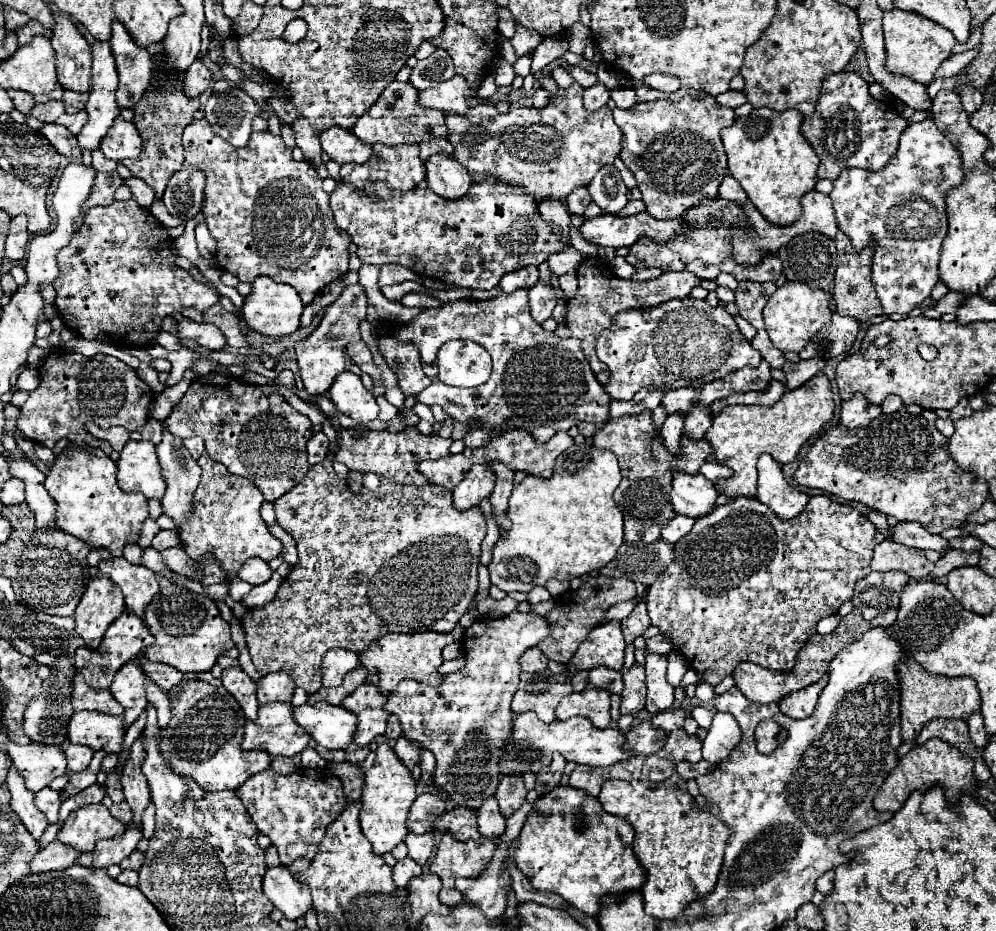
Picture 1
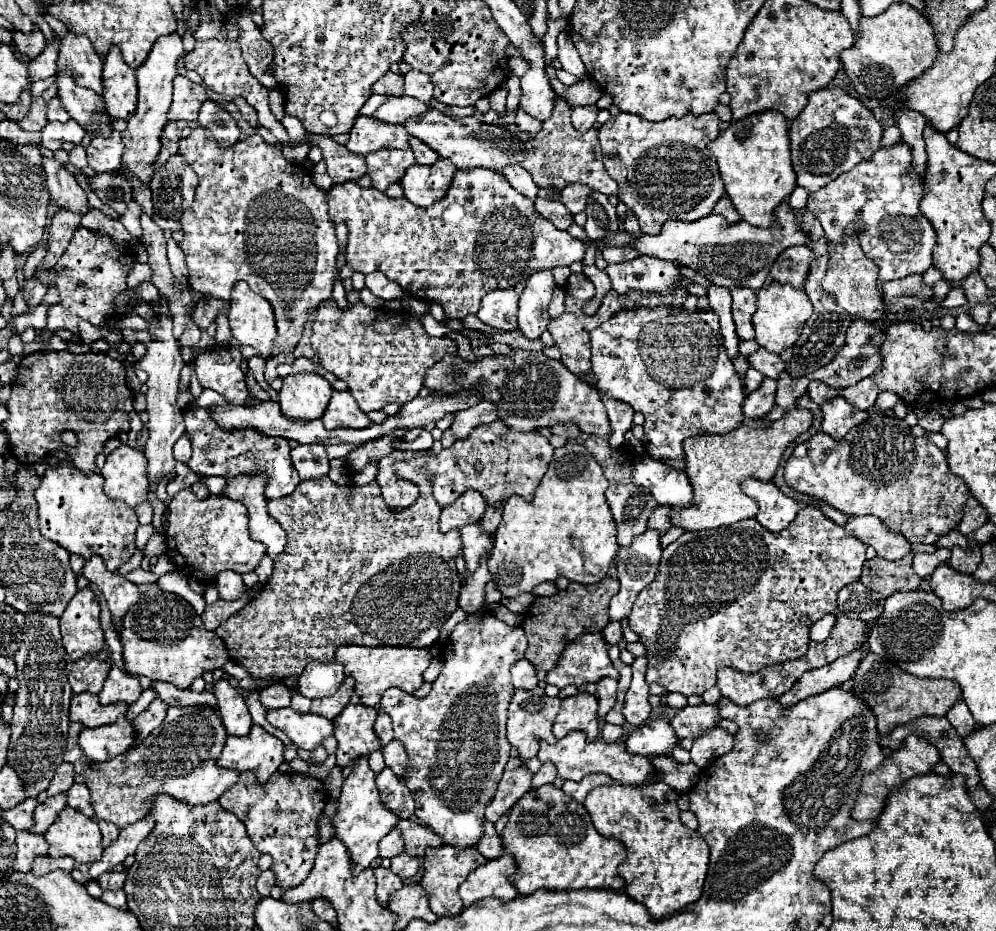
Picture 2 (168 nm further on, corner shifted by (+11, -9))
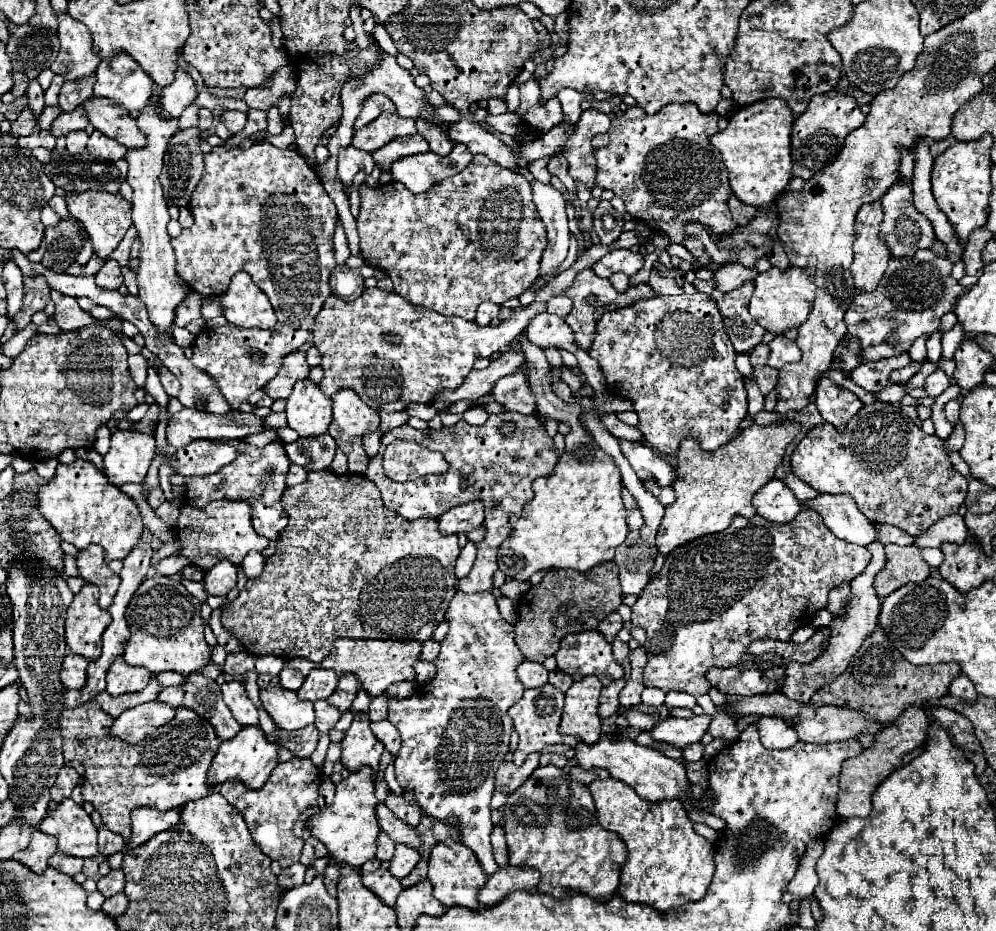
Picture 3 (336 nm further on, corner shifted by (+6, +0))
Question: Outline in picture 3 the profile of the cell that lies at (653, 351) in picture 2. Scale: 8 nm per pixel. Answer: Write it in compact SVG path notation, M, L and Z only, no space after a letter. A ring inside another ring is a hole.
M703 292L693 296L659 296L603 312L589 354L599 362L607 380L607 390L633 402L635 412L639 414L637 428L643 432L651 448L661 454L675 454L679 442L689 436L697 438L701 448L717 450L731 440L747 416L747 394L741 374L735 368L733 344L729 344L729 336L725 334L717 302Z

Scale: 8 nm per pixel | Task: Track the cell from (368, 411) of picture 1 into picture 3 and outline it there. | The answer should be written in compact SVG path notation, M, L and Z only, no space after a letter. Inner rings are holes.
M349 388L333 394L333 422L329 424L329 434L335 438L337 446L349 458L349 472L363 474L369 464L365 454L363 434L379 428L377 410L363 404L363 400Z

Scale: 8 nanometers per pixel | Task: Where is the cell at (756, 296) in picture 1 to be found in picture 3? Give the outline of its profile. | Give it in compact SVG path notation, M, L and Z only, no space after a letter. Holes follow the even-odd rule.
M695 278L693 284L717 302L717 306L723 314L725 332L727 332L729 340L733 342L735 352L751 352L761 342L761 336L765 334L765 330L751 318L751 314L747 310L747 304L753 296L753 282L745 282L741 288L737 288L731 294L721 294L715 288L715 281L712 279Z

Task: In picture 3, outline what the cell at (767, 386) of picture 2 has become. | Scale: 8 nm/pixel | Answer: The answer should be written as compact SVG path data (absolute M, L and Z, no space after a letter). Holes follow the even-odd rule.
M757 366L753 374L757 378L757 384L759 384L761 394L767 396L775 388L775 384L777 384L777 370L771 368L771 366Z

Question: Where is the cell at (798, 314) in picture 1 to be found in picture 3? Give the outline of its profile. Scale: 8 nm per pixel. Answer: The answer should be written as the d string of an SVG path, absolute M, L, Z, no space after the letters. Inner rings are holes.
M771 268L755 278L755 292L749 302L749 314L771 334L785 334L791 328L799 328L813 310L815 300L815 284L813 284L813 268L787 268L781 272L779 268Z

